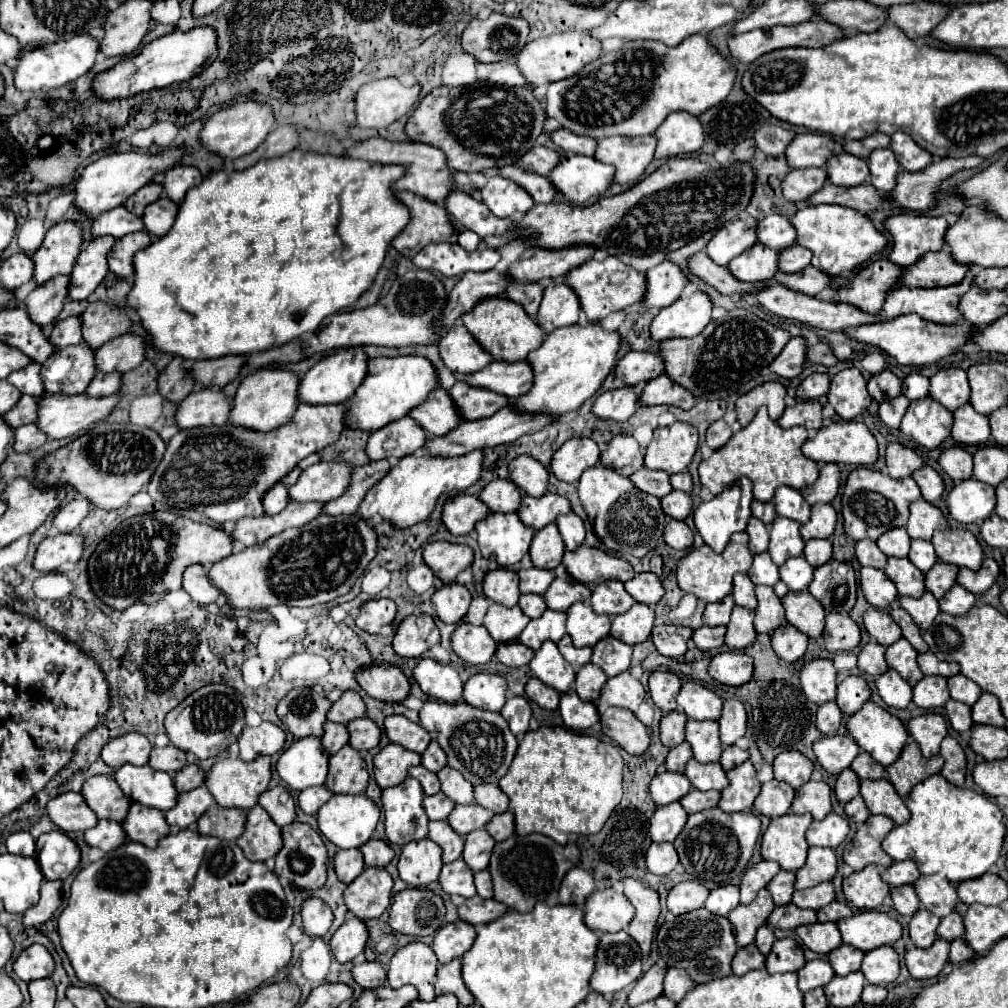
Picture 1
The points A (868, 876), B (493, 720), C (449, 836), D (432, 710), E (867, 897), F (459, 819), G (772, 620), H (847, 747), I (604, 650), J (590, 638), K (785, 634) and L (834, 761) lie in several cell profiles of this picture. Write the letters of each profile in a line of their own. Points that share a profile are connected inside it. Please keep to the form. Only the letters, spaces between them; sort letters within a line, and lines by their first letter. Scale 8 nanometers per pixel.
A E
B D
C
F
G
H L
I
J
K

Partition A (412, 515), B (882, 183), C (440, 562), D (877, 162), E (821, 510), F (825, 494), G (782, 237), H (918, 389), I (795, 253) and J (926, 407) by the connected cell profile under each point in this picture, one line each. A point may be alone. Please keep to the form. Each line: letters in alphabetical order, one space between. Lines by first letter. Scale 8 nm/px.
A
B D
C
E
F
G
H
I
J

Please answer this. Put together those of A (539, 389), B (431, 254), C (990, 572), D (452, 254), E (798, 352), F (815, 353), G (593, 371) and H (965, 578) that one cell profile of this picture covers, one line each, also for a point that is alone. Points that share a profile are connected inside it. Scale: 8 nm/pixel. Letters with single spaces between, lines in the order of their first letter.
A G
B D
C H
E
F

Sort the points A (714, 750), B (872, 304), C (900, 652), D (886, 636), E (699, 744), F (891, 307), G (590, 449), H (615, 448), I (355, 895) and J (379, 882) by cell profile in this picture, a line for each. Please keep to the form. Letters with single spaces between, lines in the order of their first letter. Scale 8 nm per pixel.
A E
B
C
D
F
G
H
I J

